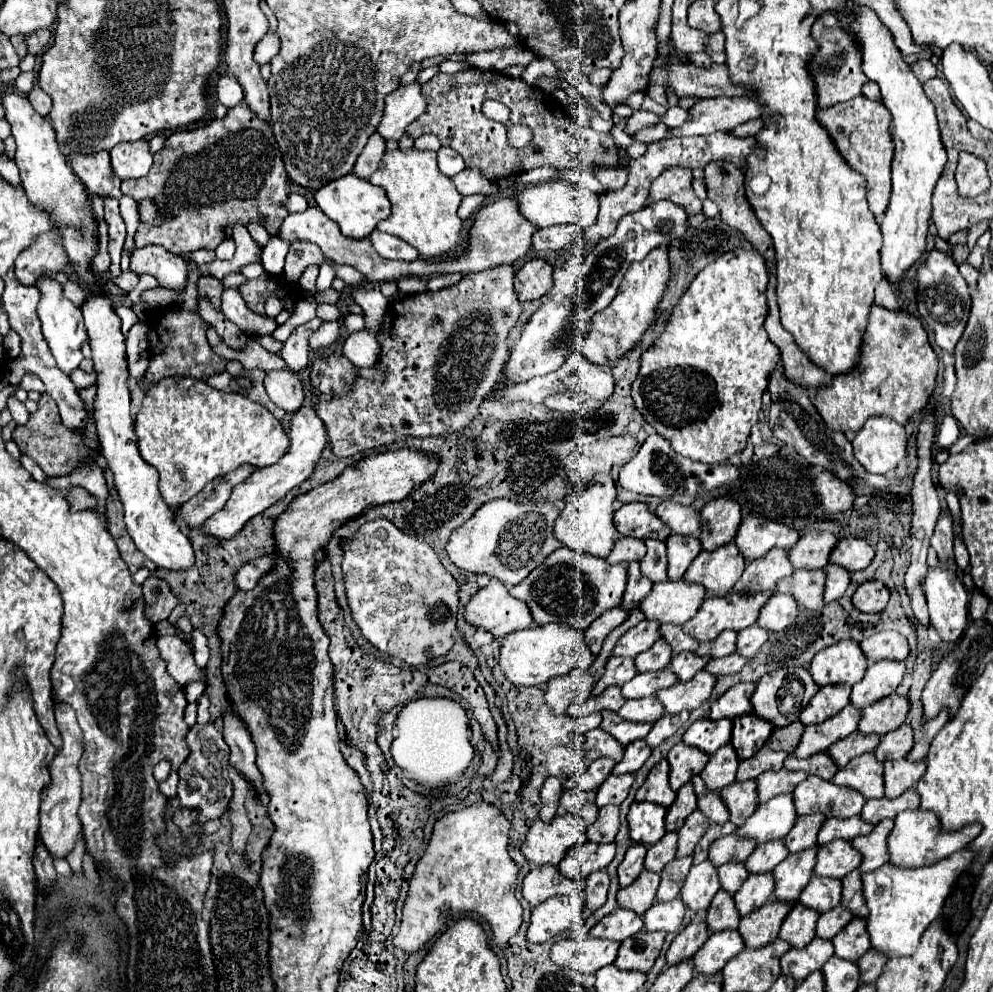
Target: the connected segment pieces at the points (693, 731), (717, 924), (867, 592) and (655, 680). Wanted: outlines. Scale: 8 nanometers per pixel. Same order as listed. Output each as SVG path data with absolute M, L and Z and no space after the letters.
M726 718L722 720L696 720L684 732L684 744L694 746L706 754L714 754L718 748L730 742L732 722Z
M720 890L706 914L706 926L710 932L722 932L722 930L734 930L738 928L740 916L738 910L734 906L734 900L730 894L724 894L724 890Z
M866 580L854 592L852 602L860 612L870 614L870 612L882 612L886 608L886 604L888 604L888 598L890 598L890 592L882 582Z
M664 668L660 672L644 672L644 674L636 674L630 682L626 682L622 686L622 696L624 698L646 698L646 696L654 696L658 690L662 688L670 688L676 684L674 672Z

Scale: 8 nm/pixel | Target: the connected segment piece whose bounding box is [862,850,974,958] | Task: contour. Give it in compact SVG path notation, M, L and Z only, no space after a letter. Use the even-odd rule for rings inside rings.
M960 850L932 866L910 870L886 864L874 872L862 874L864 900L870 910L868 934L872 948L888 958L902 958L914 954L922 932L938 918L952 884L970 866L972 858L974 854L970 854L968 850Z

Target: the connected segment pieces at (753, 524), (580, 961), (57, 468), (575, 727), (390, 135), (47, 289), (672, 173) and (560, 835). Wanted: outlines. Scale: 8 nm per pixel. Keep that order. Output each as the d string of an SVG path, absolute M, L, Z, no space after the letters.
M748 516L742 520L734 544L738 546L740 554L750 562L770 552L772 548L790 550L798 542L798 538L800 534L786 524L764 520L758 516Z
M568 938L552 944L550 960L562 968L572 968L582 974L594 974L598 968L614 962L618 948L620 942L614 940L586 938L582 942L574 942Z
M44 392L38 402L38 412L30 414L30 420L24 426L16 426L12 440L18 444L20 452L30 456L48 476L66 476L74 470L74 466L78 466L78 460L90 452L90 446L98 444L94 420L90 420L90 426L86 426L86 434L88 438L82 438L80 434L74 434L74 430L66 430L60 424L56 402Z
M542 706L536 714L536 720L540 722L540 728L548 736L548 740L562 746L582 746L586 732L598 728L602 716L600 714L590 714L584 718L570 718L568 714L554 716L548 706Z
M420 84L400 86L386 96L386 108L382 122L378 124L378 134L384 140L400 140L406 126L414 122L426 110L424 98L420 94Z
M40 278L40 282L36 284L36 288L42 292L42 298L40 298L40 304L38 304L38 316L40 316L40 322L42 322L42 334L52 350L52 356L56 358L56 364L58 368L64 372L64 374L72 374L80 362L82 362L82 344L86 340L86 330L84 330L84 320L82 320L82 312L78 306L74 306L68 298L62 296L62 286L54 280L48 280L48 278Z
M666 168L650 186L650 202L656 200L672 200L676 204L686 206L690 216L696 216L702 212L702 202L696 198L692 186L692 172L686 168Z
M564 814L556 816L550 824L538 818L526 834L522 854L538 866L556 866L572 846L578 846L582 842L586 842L586 824L580 818Z

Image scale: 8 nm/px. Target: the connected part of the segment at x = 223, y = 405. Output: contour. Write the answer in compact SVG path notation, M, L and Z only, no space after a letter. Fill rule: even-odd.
M184 376L162 378L146 392L142 408L136 416L136 432L138 432L138 448L142 458L148 464L152 464L160 474L158 488L168 506L178 506L188 502L216 476L224 476L236 470L240 464L252 464L258 468L270 466L278 462L290 446L288 434L284 432L280 420L276 420L266 408L262 408L262 404L252 402L250 398L238 392L216 390L208 386L208 382L204 380L184 378Z

